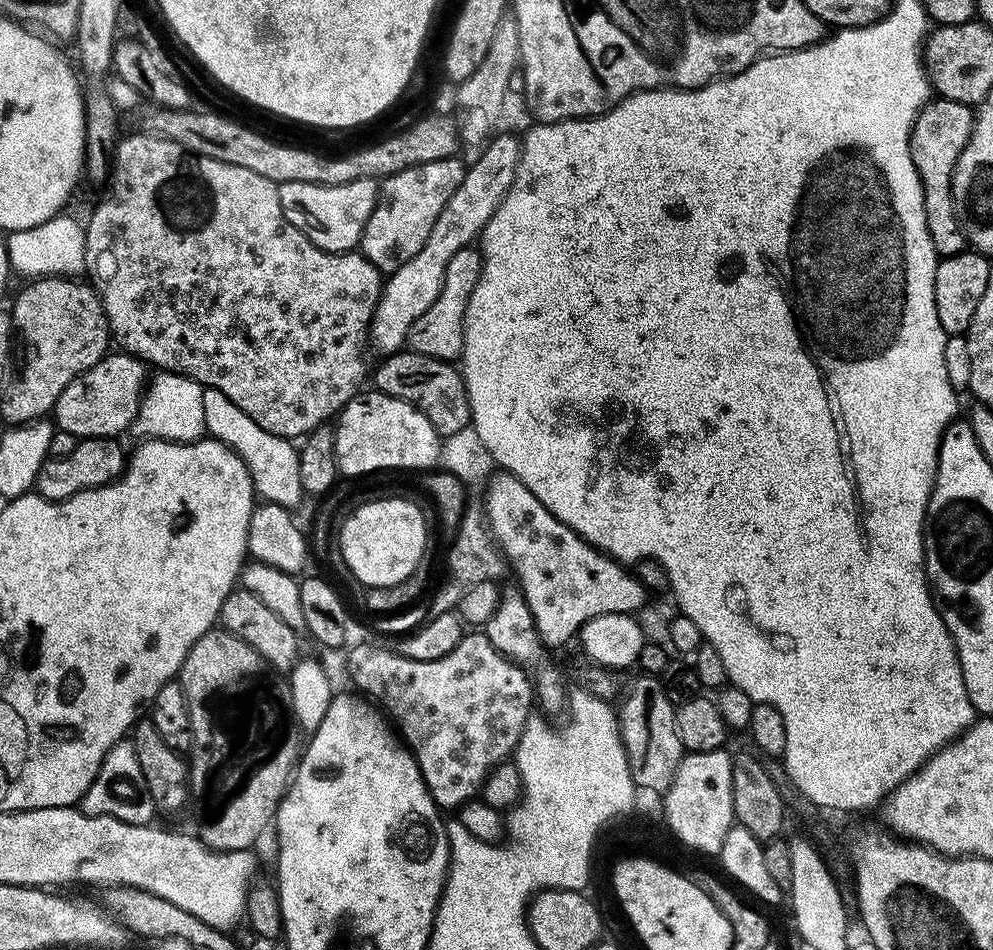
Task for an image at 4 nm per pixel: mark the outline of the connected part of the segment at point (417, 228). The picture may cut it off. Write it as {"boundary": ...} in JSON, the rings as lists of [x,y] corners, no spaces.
{"boundary":[[[447,156],[383,177],[376,194],[376,205],[366,222],[366,230],[362,230],[359,251],[382,274],[394,273],[398,266],[410,262],[410,258],[426,246],[426,238],[430,238],[438,214],[442,214],[442,206],[446,206],[450,194],[462,186],[465,171],[465,161]]]}

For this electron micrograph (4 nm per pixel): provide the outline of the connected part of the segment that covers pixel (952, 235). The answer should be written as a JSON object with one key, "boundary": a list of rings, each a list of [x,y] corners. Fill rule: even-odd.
{"boundary":[[[943,98],[929,99],[920,109],[910,134],[910,158],[918,170],[918,178],[924,191],[926,226],[930,230],[930,242],[934,242],[937,257],[953,256],[965,251],[964,231],[956,216],[952,201],[952,175],[954,166],[972,133],[974,112],[969,105]]]}

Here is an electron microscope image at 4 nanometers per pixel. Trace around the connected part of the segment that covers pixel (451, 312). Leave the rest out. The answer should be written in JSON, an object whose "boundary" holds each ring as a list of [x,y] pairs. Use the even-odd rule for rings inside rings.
{"boundary":[[[469,246],[458,250],[454,258],[450,258],[450,266],[446,266],[446,278],[442,278],[442,290],[438,290],[438,298],[414,326],[410,326],[407,347],[418,354],[426,354],[439,360],[456,362],[464,354],[464,319],[466,306],[470,306],[470,294],[474,294],[474,286],[478,286],[478,278],[482,274],[484,257],[479,247]]]}

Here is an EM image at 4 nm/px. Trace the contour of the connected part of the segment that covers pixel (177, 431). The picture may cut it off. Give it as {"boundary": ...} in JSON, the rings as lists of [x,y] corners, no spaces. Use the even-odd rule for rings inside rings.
{"boundary":[[[163,370],[155,373],[157,376],[147,381],[144,398],[140,402],[140,413],[136,415],[135,431],[141,432],[141,437],[153,440],[172,440],[175,444],[193,444],[205,435],[203,420],[203,392],[205,387],[189,376],[178,376],[175,372]]]}

